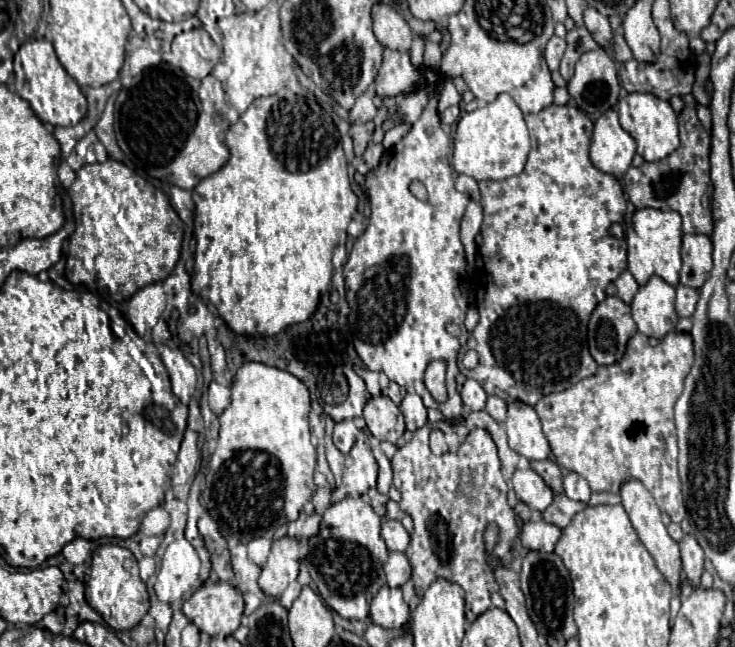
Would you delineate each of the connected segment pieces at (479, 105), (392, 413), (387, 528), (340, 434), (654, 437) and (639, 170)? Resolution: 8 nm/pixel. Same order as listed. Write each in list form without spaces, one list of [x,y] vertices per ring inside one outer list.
[[[506,93],[498,95],[496,101],[482,101],[474,99],[466,104],[476,104],[476,110],[465,111],[458,121],[454,134],[454,155],[452,165],[456,173],[464,173],[474,177],[476,181],[482,179],[508,179],[518,175],[530,153],[530,135],[524,123],[524,115],[514,99]]]
[[[380,395],[372,397],[366,407],[364,407],[364,419],[368,431],[378,439],[378,441],[390,441],[398,443],[398,439],[404,435],[404,417],[398,405],[390,401],[390,397]]]
[[[392,519],[382,521],[382,539],[386,541],[388,551],[406,551],[410,543],[408,531],[402,527],[400,521],[392,521]]]
[[[340,421],[340,423],[336,423],[334,425],[334,445],[344,455],[348,455],[352,445],[354,445],[354,441],[356,441],[356,433],[358,433],[358,429],[356,429],[354,421]]]
[[[672,331],[656,347],[648,345],[648,337],[636,333],[628,341],[626,357],[618,365],[600,367],[594,377],[578,381],[566,391],[550,393],[536,403],[536,413],[542,421],[544,435],[552,447],[556,463],[568,471],[582,475],[592,491],[618,493],[622,481],[634,477],[644,483],[644,487],[654,495],[660,511],[666,511],[674,523],[686,517],[684,499],[678,481],[678,445],[674,427],[674,403],[682,395],[684,379],[694,363],[694,345],[688,333]]]
[[[684,95],[684,109],[678,115],[680,147],[662,161],[630,167],[622,179],[628,199],[636,209],[652,207],[660,211],[678,211],[682,229],[690,235],[712,235],[712,199],[710,199],[710,135],[704,131],[696,115],[696,99]]]

